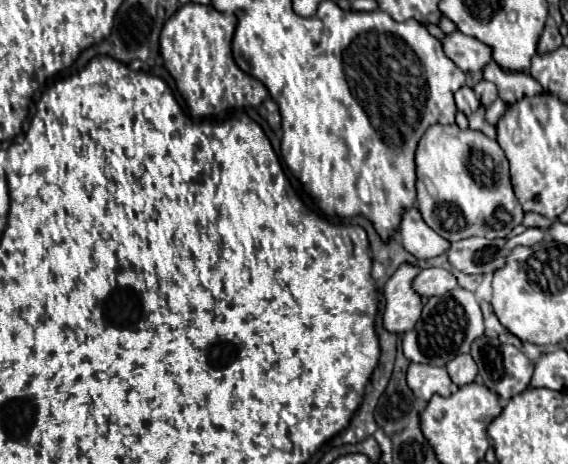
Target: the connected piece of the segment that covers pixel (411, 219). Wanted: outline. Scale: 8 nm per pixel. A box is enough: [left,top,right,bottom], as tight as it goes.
[399,208,451,260]

